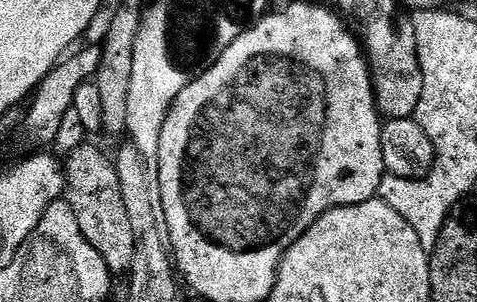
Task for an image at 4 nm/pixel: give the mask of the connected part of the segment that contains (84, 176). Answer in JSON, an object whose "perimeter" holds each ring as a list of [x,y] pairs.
{"perimeter":[[[90,144],[77,146],[65,159],[64,173],[70,208],[78,218],[82,235],[90,241],[92,248],[96,248],[96,252],[102,254],[111,275],[118,276],[121,270],[122,273],[129,271],[134,265],[136,240],[132,220],[128,220],[128,208],[124,206],[124,196],[120,192],[118,169],[114,167],[111,155]]]}

